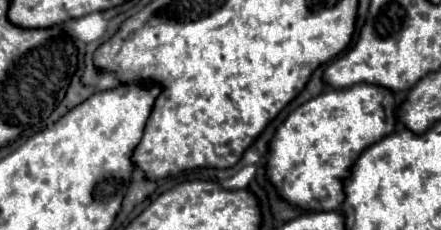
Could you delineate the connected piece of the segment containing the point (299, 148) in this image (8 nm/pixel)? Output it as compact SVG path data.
M359 83L347 89L327 89L299 105L277 127L269 141L265 177L279 197L303 211L337 211L343 203L341 181L363 149L397 129L395 97L389 89Z

